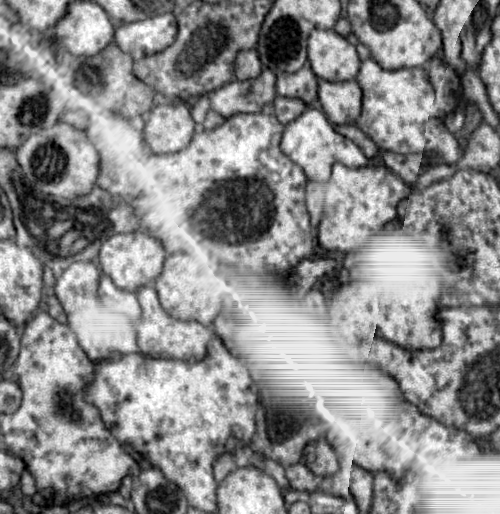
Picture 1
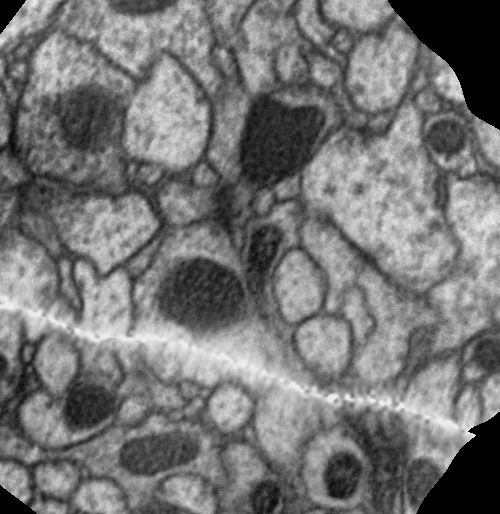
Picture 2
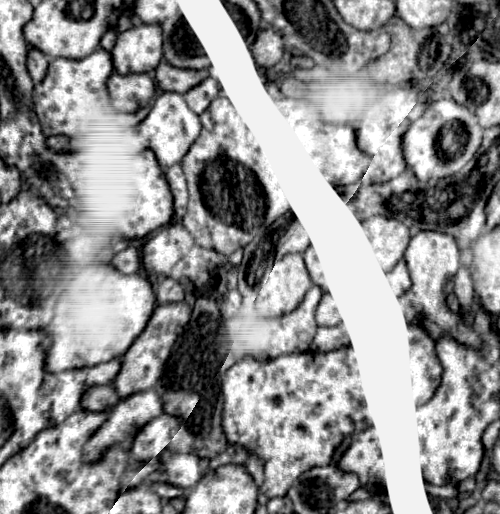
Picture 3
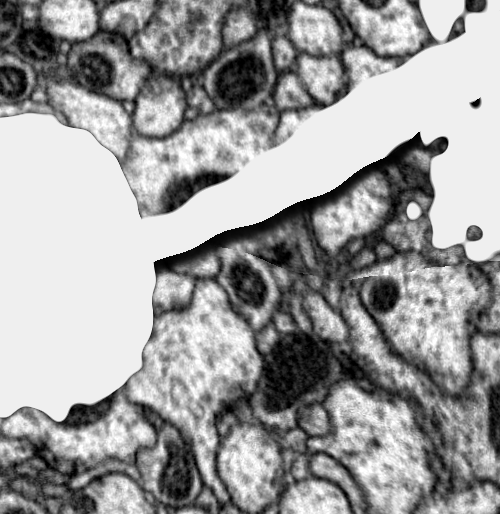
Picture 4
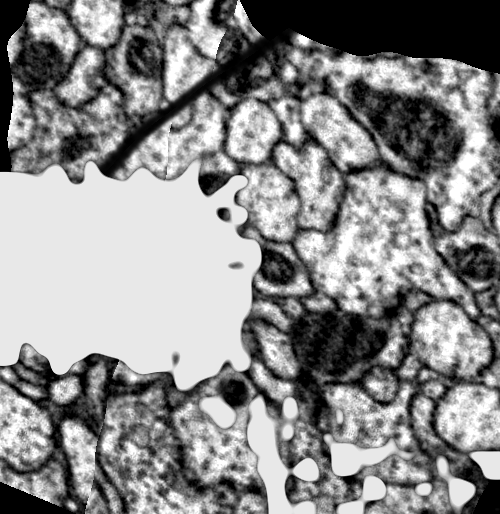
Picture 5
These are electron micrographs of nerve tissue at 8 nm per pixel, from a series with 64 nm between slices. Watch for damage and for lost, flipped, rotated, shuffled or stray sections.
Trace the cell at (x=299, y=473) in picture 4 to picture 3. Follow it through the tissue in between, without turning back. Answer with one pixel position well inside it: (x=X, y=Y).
(x=172, y=508)

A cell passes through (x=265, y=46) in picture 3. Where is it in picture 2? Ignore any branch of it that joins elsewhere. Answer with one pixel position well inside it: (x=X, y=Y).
(x=133, y=407)

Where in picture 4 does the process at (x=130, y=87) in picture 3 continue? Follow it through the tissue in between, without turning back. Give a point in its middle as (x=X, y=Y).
(x=322, y=78)

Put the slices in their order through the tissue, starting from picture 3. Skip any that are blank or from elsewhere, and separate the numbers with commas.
3, 2, 1, 5, 4

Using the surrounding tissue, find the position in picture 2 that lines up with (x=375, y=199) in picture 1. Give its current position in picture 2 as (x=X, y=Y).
(x=91, y=224)

